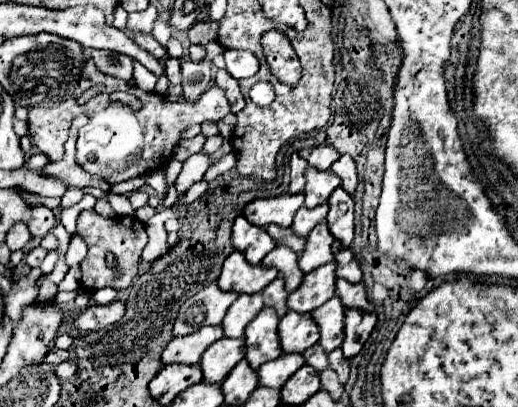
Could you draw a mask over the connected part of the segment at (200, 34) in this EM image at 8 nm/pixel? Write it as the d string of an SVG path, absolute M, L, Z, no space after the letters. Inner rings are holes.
M206 19L202 23L194 23L192 29L188 31L188 37L190 37L190 43L194 45L208 45L210 41L216 41L216 35L218 35L218 23Z

